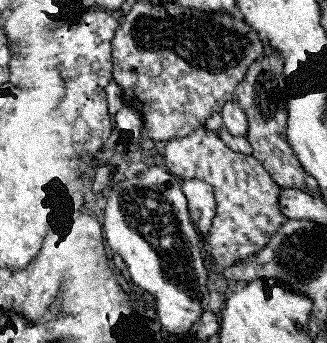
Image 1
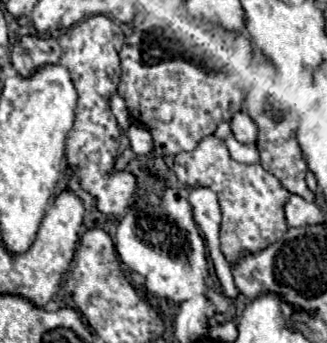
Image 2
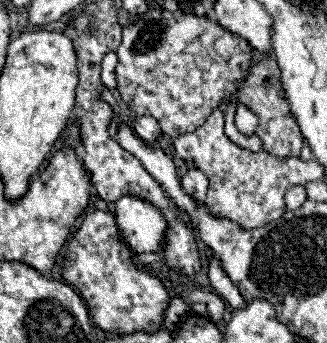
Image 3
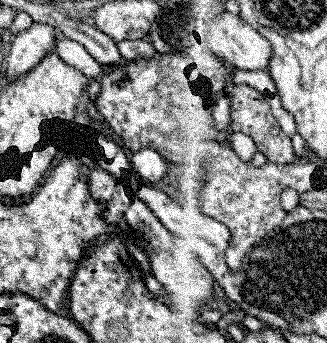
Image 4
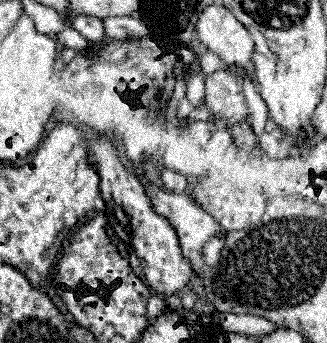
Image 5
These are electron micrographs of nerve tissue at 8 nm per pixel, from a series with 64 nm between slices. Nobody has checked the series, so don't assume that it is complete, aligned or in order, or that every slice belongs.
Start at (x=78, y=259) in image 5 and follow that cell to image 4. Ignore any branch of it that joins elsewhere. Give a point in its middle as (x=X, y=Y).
(x=109, y=300)

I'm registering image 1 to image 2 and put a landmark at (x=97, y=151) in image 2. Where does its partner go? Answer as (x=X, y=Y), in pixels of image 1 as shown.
(x=84, y=135)

